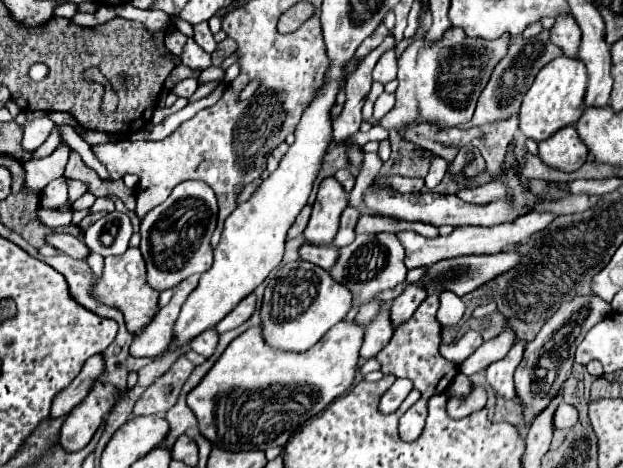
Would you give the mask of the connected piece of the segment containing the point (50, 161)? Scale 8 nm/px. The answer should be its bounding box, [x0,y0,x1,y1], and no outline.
[23,145,70,195]

